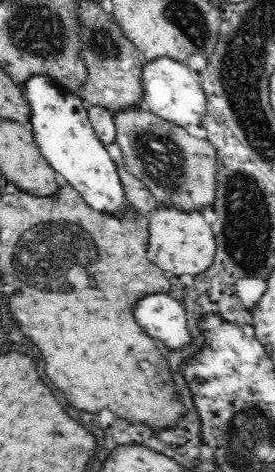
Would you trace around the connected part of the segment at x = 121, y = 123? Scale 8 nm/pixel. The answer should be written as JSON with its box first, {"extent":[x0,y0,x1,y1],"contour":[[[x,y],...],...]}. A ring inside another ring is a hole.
{"extent":[114,106,217,213],"contour":[[[143,106],[127,109],[114,115],[116,128],[116,144],[121,148],[123,161],[127,171],[138,177],[151,193],[161,201],[175,203],[175,209],[183,213],[214,209],[217,197],[217,151],[206,139],[193,137],[187,130],[151,113]]]}

